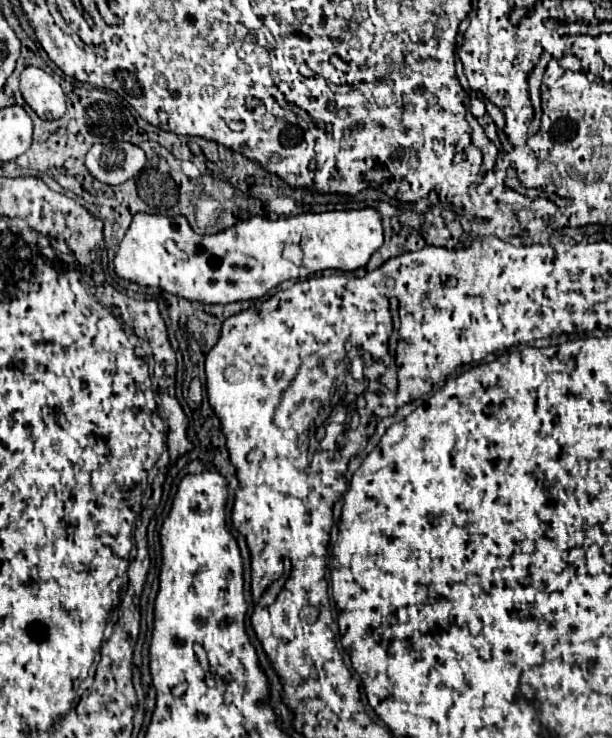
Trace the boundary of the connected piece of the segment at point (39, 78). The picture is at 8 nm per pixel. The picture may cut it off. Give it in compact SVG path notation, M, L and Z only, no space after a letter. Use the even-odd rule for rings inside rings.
M26 66L20 74L20 92L26 104L42 118L56 120L66 112L64 90L52 74L36 66Z

